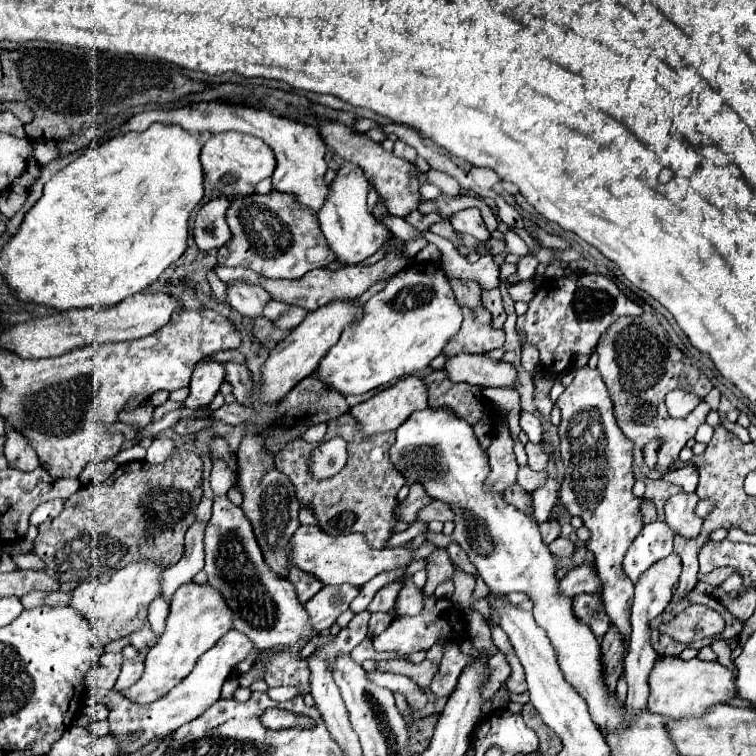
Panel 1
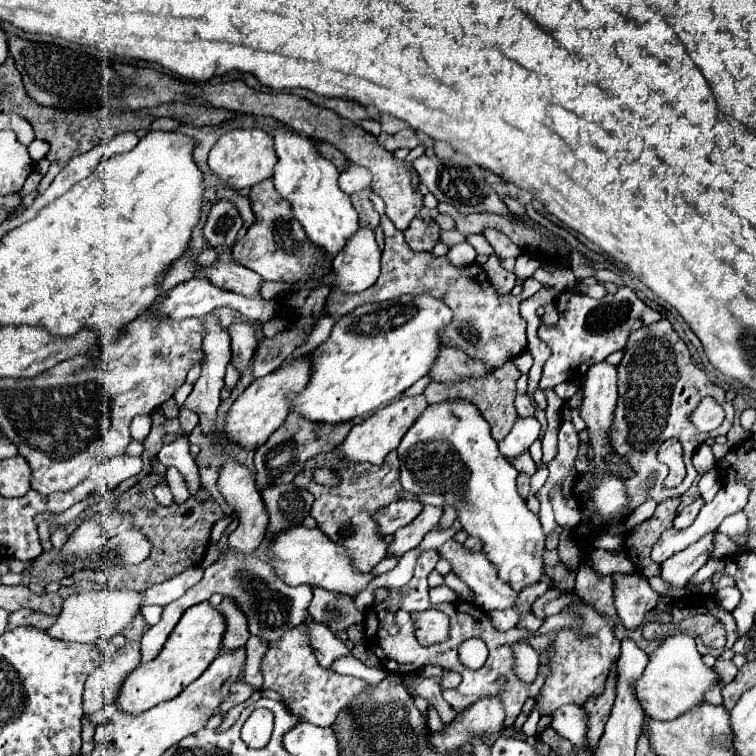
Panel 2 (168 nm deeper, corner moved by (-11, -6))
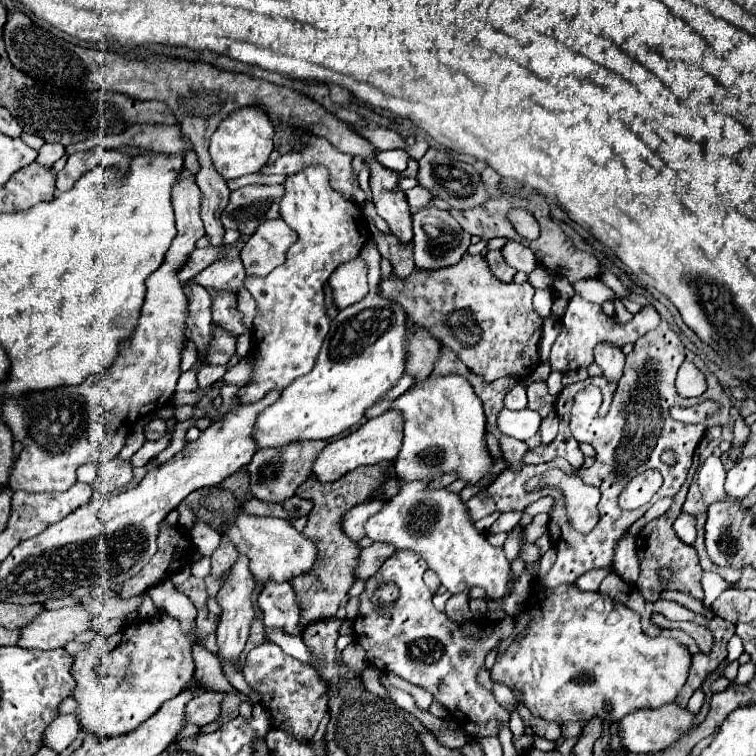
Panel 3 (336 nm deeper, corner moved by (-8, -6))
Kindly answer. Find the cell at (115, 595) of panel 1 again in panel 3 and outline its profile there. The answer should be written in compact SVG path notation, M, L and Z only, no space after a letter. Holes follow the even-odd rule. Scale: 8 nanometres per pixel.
M84 604L64 606L58 610L44 610L34 622L22 628L18 646L36 650L64 648L78 634L90 630L94 618L96 616Z

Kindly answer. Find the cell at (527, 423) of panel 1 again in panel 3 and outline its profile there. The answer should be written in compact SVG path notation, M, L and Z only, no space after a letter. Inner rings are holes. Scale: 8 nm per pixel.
M516 384L504 398L504 406L510 410L522 410L526 408L526 388Z

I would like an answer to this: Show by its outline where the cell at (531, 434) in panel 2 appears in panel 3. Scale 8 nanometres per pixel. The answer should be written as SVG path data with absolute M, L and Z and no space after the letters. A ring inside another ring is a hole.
M502 410L498 418L498 426L504 434L518 438L518 440L530 440L540 426L540 414L534 410Z

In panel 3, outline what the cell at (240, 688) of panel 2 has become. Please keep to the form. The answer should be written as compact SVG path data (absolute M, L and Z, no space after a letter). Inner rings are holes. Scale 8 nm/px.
M202 690L202 694L196 696L196 700L188 702L184 714L188 722L194 722L198 726L210 724L220 718L222 714L222 702L224 702L224 692L214 692L214 690Z

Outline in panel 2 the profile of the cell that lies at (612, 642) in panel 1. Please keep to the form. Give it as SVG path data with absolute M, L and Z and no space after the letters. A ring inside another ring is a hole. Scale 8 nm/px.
M615 670L611 672L611 678L607 680L605 692L597 698L589 698L583 704L583 710L587 712L587 720L589 720L587 722L587 746L591 746L591 748L597 746L597 742L603 734L603 728L607 724L613 702L615 702Z

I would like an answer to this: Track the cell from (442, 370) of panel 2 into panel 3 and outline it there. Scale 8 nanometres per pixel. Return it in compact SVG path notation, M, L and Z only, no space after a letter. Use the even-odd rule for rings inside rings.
M410 324L412 336L408 342L408 374L418 382L430 376L436 360L440 358L440 342L436 342L424 328Z

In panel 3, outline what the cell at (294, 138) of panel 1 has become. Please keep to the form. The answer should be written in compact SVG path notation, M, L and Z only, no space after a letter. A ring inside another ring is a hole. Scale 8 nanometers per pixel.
M308 166L304 168L304 172L288 174L282 186L284 196L280 198L280 216L298 232L298 240L288 248L286 262L280 268L272 270L266 278L246 278L246 288L258 304L258 316L254 318L254 342L260 358L256 362L252 380L244 388L240 388L240 402L256 402L264 398L268 390L286 388L290 382L312 370L330 324L324 308L324 284L328 282L336 266L356 258L362 246L368 242L368 222L364 220L362 208L330 186L330 174L328 170L324 170L324 166Z

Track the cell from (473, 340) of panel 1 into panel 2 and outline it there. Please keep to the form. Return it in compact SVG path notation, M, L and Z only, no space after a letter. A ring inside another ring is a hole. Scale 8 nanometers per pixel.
M381 216L381 228L385 234L385 250L383 250L383 266L379 280L357 294L343 294L339 290L331 290L327 298L327 310L337 318L351 312L355 306L369 304L369 302L385 302L391 298L399 298L403 294L431 294L439 298L453 310L453 318L449 326L439 334L441 344L453 346L463 350L469 358L485 362L489 370L503 366L505 362L517 358L521 352L527 350L527 336L525 336L525 320L519 314L522 301L537 293L543 285L533 277L523 283L520 296L513 294L499 294L493 284L489 284L485 270L473 262L469 266L453 266L447 256L435 258L431 252L413 252L403 232L393 226L387 216Z

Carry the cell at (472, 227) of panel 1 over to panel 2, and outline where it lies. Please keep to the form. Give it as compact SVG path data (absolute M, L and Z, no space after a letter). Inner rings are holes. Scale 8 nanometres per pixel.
M487 228L483 232L483 236L487 238L487 242L493 246L495 254L499 258L519 258L523 254L523 250L519 250L519 246L515 246L507 236L503 236L499 230L493 230L493 228Z

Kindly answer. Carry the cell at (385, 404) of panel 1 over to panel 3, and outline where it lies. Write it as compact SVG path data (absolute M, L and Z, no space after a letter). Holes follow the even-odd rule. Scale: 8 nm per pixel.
M388 410L376 418L370 418L368 422L364 422L358 430L350 432L348 436L332 440L322 450L322 454L316 458L316 464L312 468L312 476L316 476L320 482L332 482L358 466L378 464L382 460L396 460L400 446L402 446L402 412Z

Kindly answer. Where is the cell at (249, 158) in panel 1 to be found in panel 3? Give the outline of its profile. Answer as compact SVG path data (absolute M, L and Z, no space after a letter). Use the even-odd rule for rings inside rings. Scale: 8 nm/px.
M248 106L246 110L236 110L236 114L220 122L216 132L212 134L210 156L212 156L214 168L224 180L260 172L268 162L270 152L274 150L272 136L274 136L274 126L262 110L256 110L256 106Z

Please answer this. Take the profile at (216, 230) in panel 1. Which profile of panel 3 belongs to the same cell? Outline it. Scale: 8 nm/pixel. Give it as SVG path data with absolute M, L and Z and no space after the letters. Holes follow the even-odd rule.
M244 186L230 194L230 202L220 214L224 230L252 234L268 218L278 218L278 200L282 186Z

